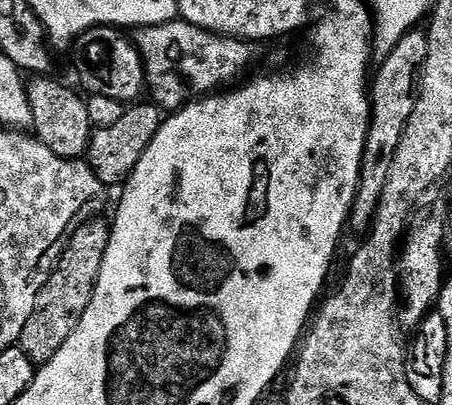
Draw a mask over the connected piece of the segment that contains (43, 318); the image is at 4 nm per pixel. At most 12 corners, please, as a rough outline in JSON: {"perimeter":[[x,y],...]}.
{"perimeter":[[81,221],[63,243],[18,343],[49,362],[94,296],[111,225]]}

